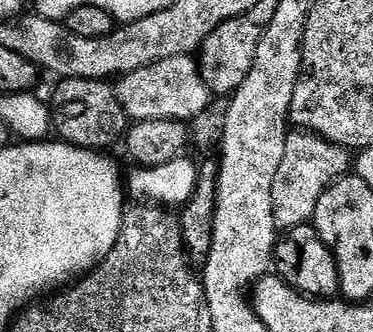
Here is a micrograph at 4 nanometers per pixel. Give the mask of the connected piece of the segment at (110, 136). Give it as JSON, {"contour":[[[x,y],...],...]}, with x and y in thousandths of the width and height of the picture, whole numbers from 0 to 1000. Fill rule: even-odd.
{"contour":[[[233,235],[164,241],[137,298],[137,373],[150,407],[180,434],[252,452],[292,452],[303,431],[332,413],[351,364],[319,307],[314,268],[300,250]]]}

